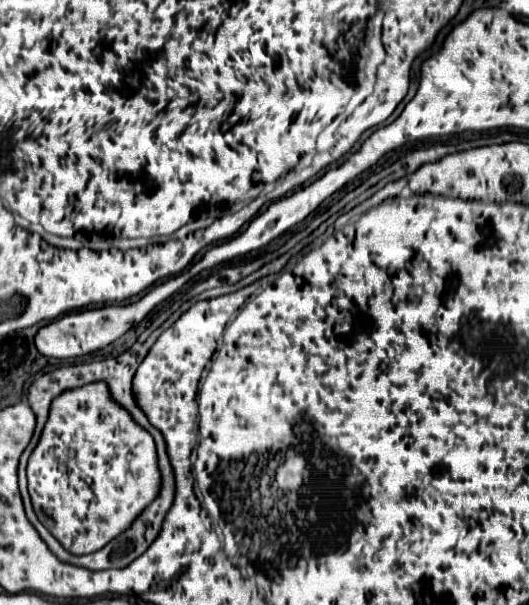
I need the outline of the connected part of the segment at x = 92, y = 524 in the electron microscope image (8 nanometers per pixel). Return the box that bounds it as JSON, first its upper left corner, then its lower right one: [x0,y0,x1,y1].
[28,381,162,555]

